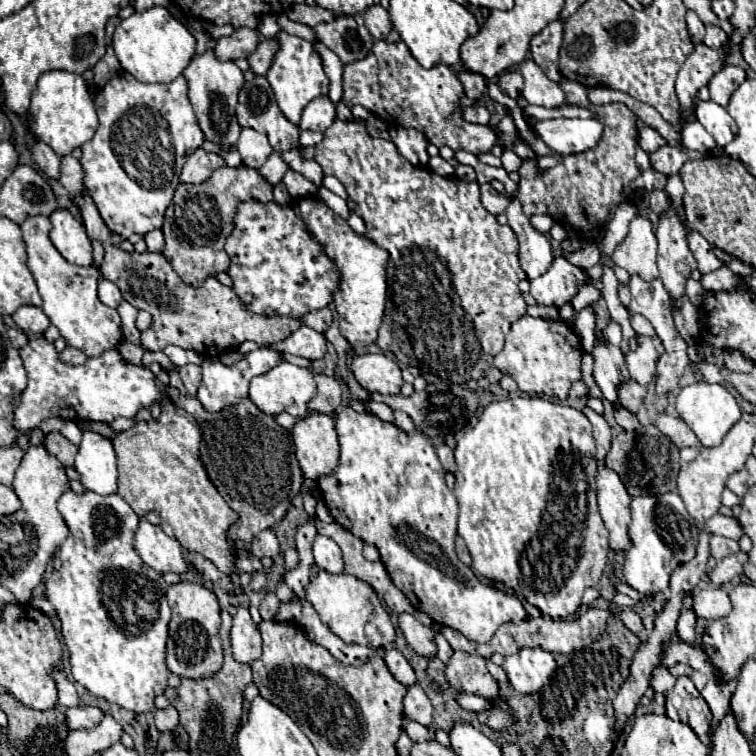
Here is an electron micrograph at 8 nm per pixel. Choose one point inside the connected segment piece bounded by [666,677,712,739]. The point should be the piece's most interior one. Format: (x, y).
(684, 699)

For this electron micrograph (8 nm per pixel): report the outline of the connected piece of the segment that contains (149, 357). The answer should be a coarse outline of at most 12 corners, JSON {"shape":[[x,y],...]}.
{"shape":[[144,351],[142,365],[158,361],[164,369],[172,369],[172,361],[162,351]]}

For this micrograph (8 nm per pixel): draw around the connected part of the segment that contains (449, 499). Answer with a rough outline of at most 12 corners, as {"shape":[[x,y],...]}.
{"shape":[[336,417],[316,481],[438,625],[488,643],[526,619],[456,557],[458,501],[420,429]]}

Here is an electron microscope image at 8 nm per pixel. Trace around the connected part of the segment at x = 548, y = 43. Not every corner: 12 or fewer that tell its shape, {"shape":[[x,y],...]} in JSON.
{"shape":[[556,19],[530,43],[532,59],[556,83],[564,23]]}

